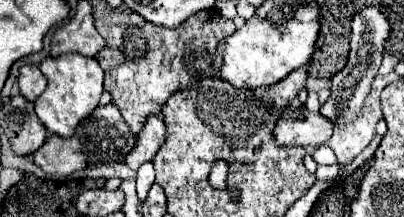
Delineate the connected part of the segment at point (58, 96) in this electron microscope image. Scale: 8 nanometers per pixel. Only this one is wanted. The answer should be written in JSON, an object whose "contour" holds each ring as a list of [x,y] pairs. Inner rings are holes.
{"contour":[[[62,54],[58,58],[44,58],[40,62],[40,70],[42,74],[48,78],[48,86],[46,90],[36,98],[34,106],[36,106],[36,114],[40,118],[40,122],[48,128],[48,132],[68,138],[72,136],[72,132],[76,130],[76,126],[94,112],[94,108],[100,102],[100,94],[102,94],[102,80],[104,80],[104,72],[100,68],[100,64],[94,58],[82,56],[82,54]]]}

